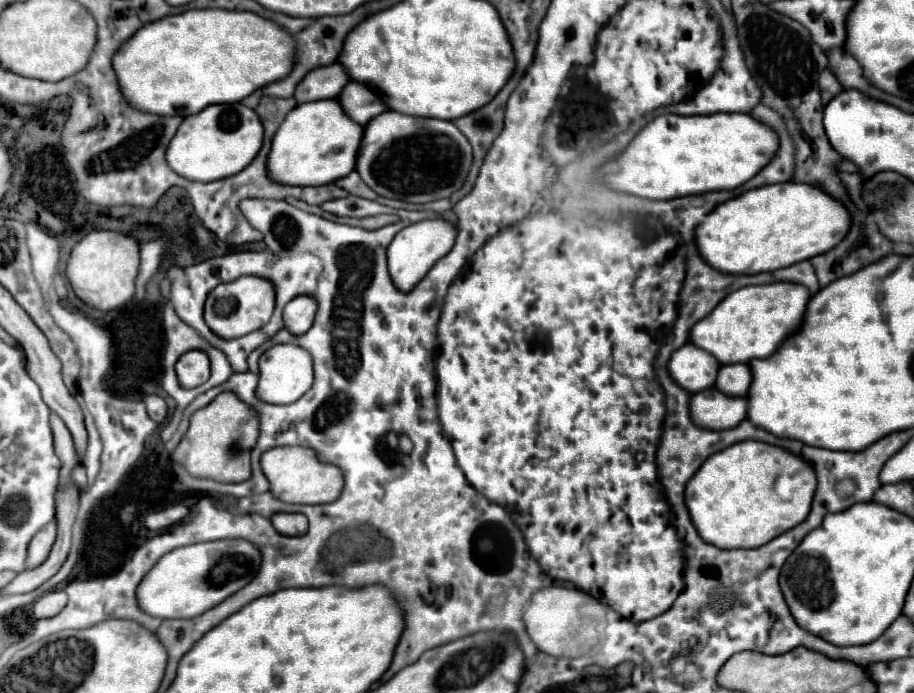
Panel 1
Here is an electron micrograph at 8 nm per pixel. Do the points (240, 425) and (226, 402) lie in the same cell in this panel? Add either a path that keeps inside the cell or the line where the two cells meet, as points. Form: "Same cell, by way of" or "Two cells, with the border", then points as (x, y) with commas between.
Same cell, by way of (233, 414)

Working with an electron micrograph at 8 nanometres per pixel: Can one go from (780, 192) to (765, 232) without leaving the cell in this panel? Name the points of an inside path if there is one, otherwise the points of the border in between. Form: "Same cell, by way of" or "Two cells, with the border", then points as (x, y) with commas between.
Same cell, by way of (774, 212)

